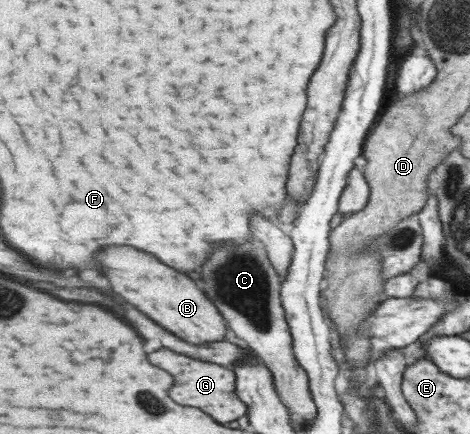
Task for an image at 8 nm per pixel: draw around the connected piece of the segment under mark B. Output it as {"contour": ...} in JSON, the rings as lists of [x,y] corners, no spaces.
{"contour":[[[108,248],[108,252],[104,252],[100,260],[104,260],[104,268],[110,282],[114,282],[114,290],[156,324],[164,326],[168,332],[190,344],[226,340],[229,327],[227,320],[215,302],[198,288],[198,284],[190,276],[180,274],[178,270],[162,264],[156,256],[140,252],[136,248]]]}

